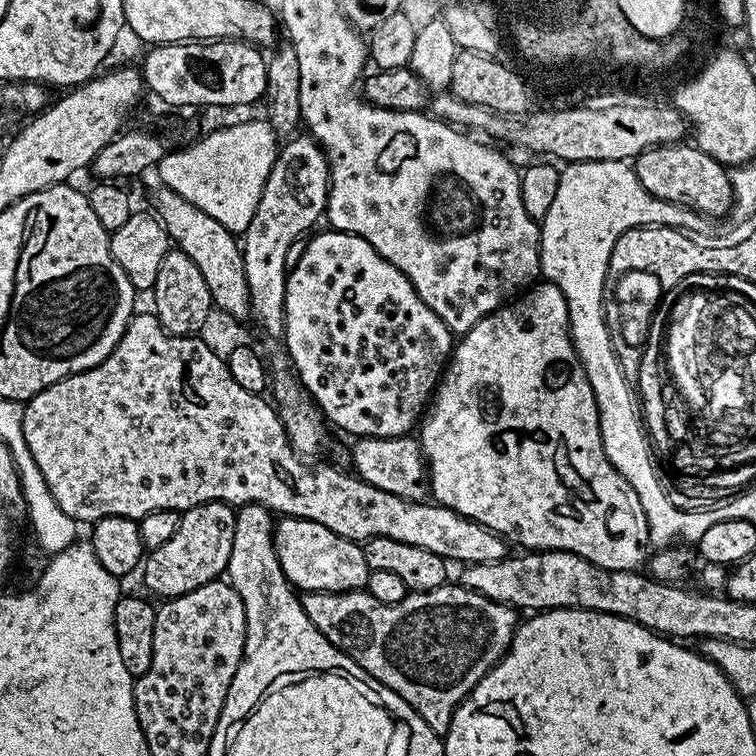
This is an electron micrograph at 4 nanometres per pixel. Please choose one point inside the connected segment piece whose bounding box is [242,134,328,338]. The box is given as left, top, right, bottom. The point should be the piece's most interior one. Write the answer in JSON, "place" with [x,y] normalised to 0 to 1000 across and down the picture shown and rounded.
{"place":[390,261]}

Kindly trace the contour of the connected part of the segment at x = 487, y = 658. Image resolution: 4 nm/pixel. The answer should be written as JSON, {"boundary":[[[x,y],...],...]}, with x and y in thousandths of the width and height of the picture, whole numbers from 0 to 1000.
{"boundary":[[[603,770],[590,771],[585,776],[575,778],[567,783],[541,783],[540,787],[532,791],[532,796],[526,796],[525,799],[507,799],[505,796],[500,796],[500,791],[495,791],[484,780],[472,780],[470,783],[409,783],[401,790],[399,798],[405,812],[410,817],[410,823],[415,823],[415,828],[421,828],[425,839],[448,862],[456,862],[463,872],[474,876],[474,881],[479,881],[479,886],[484,886],[484,892],[500,897],[500,902],[505,902],[516,913],[521,913],[521,918],[526,918],[530,927],[538,935],[548,938],[563,955],[563,960],[569,960],[569,966],[574,966],[579,971],[586,971],[593,967],[598,947],[603,943],[603,937],[607,931],[627,913],[631,902],[667,869],[667,864],[672,861],[672,856],[677,852],[677,841],[685,829],[685,819],[683,820],[685,810],[676,799],[661,799],[656,794],[643,791],[627,780],[611,778]]]}

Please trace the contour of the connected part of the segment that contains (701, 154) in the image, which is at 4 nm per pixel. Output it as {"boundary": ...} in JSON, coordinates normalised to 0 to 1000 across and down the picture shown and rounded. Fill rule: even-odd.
{"boundary":[[[915,188],[866,190],[839,212],[844,241],[865,262],[910,275],[938,288],[956,288],[968,279],[968,234],[964,224]]]}

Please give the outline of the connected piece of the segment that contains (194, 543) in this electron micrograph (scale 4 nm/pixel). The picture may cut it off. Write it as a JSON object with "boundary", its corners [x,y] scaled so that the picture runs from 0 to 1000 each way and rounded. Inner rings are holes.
{"boundary":[[[292,661],[246,673],[231,706],[216,722],[200,726],[189,742],[190,772],[202,783],[200,787],[226,791],[251,786],[251,780],[262,780],[262,775],[295,763],[310,722],[312,679],[308,668],[296,667]]]}

